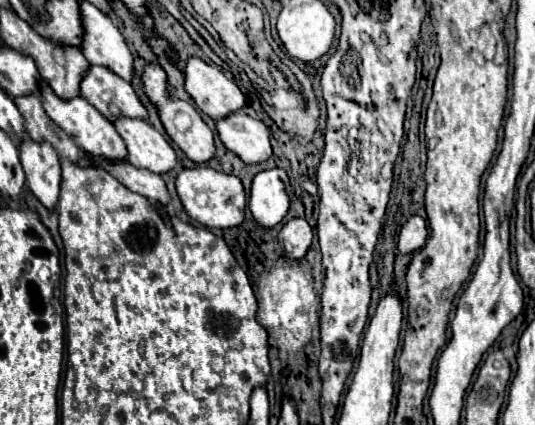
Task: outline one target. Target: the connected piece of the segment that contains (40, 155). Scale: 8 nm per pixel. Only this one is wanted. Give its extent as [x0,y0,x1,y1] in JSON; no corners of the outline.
[20,139,60,211]

